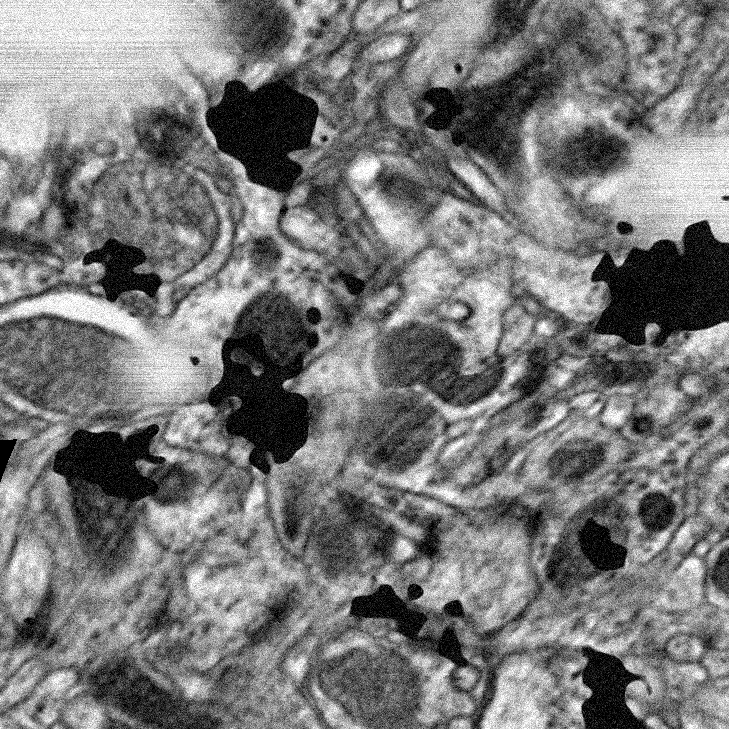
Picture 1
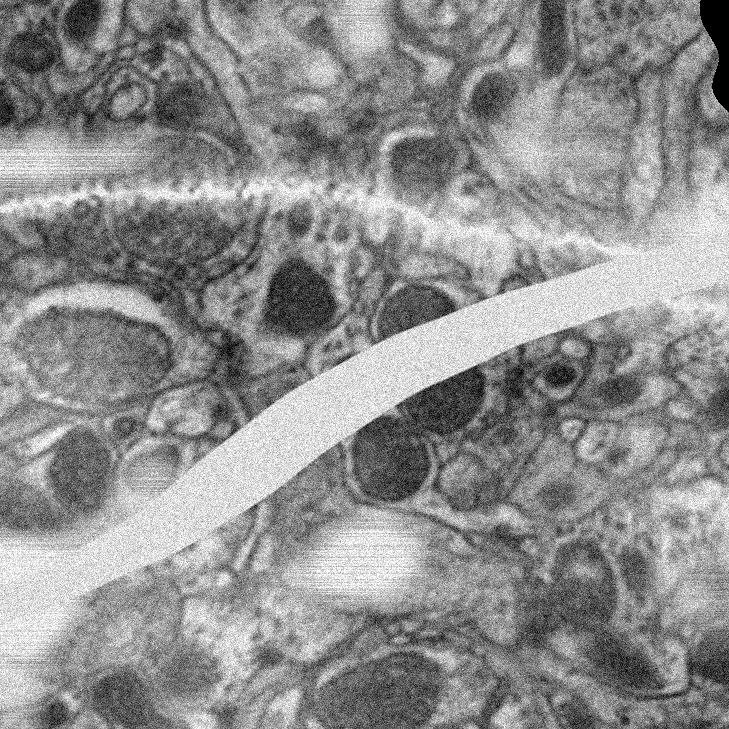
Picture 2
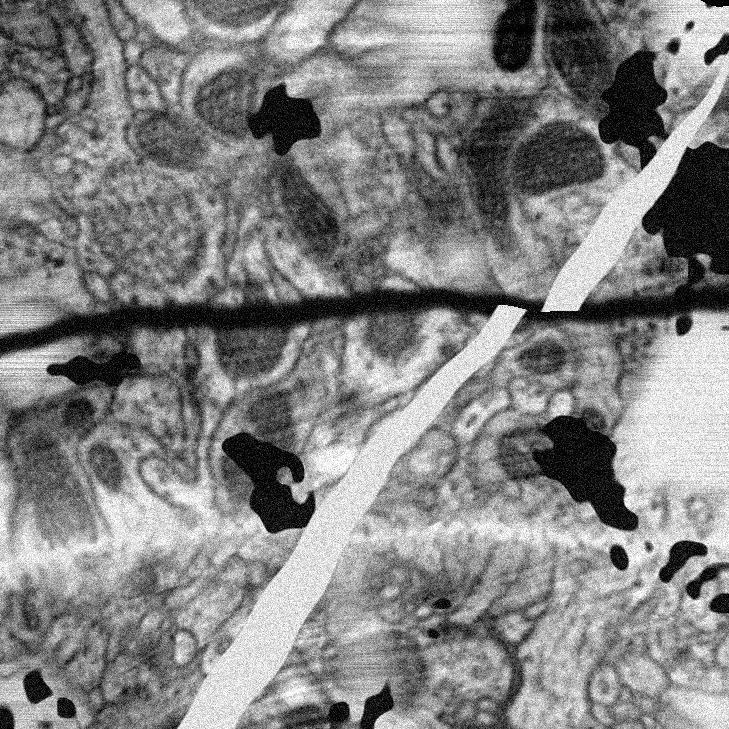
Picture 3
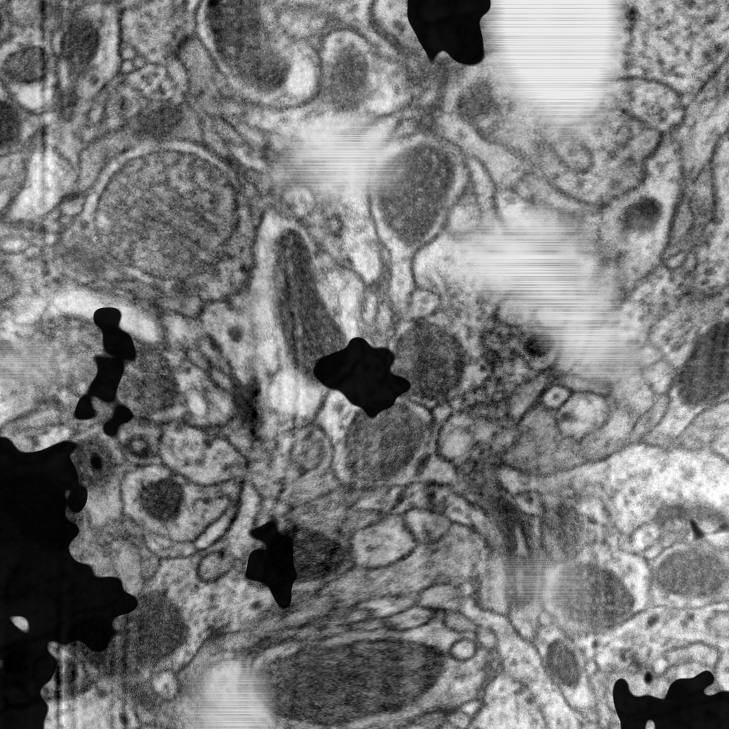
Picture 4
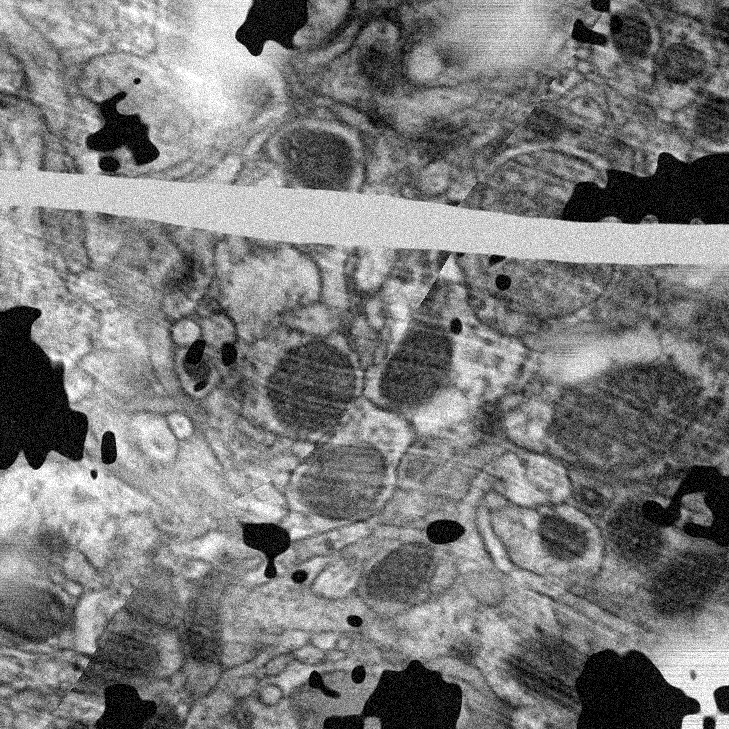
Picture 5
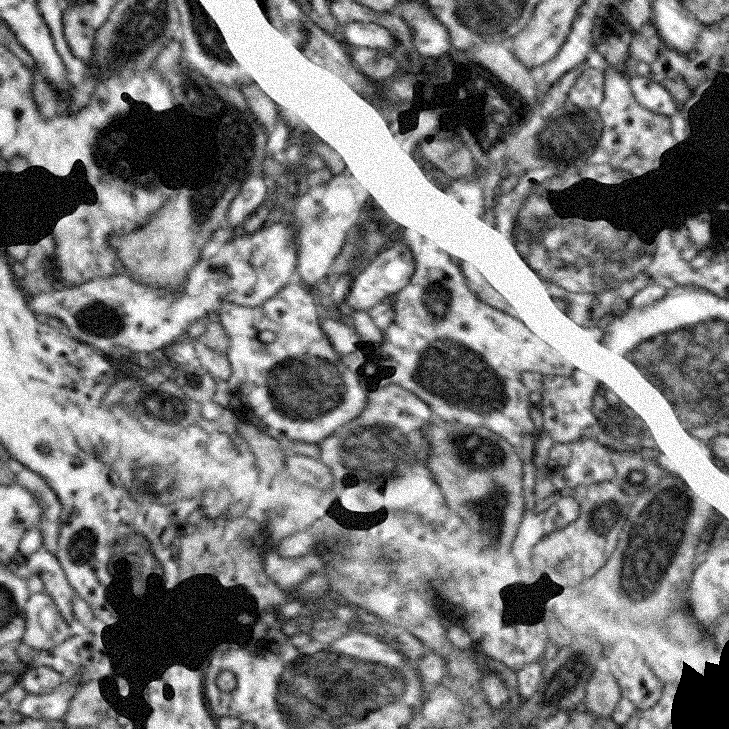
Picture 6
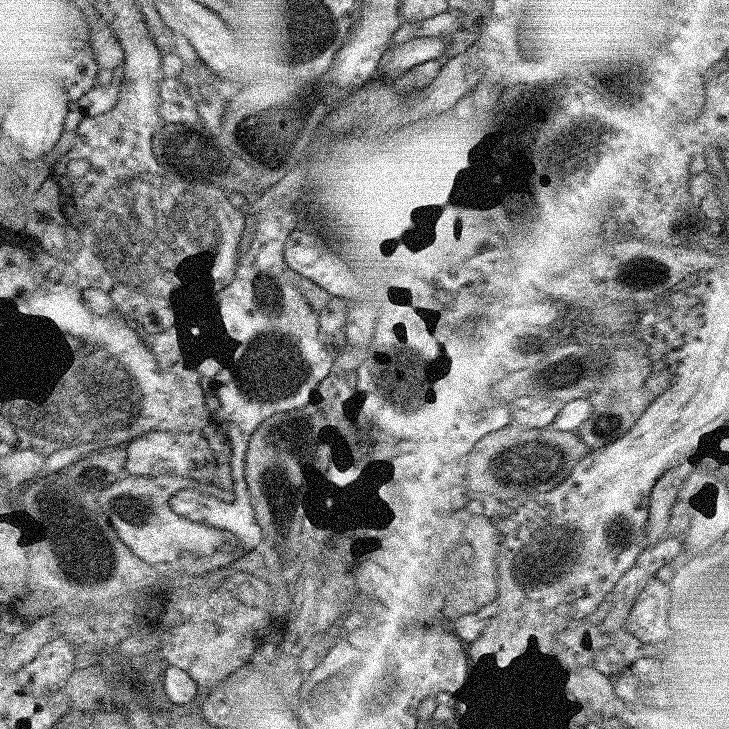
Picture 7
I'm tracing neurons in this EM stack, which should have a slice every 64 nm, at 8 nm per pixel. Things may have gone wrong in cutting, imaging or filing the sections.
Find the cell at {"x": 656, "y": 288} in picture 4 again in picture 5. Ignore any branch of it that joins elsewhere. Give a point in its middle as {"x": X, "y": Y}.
{"x": 133, "y": 288}

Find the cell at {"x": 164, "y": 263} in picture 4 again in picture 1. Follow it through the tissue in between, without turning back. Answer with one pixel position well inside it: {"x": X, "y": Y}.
{"x": 156, "y": 231}

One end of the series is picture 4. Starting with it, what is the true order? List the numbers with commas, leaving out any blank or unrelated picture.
4, 5, 2, 1, 6, 7, 3

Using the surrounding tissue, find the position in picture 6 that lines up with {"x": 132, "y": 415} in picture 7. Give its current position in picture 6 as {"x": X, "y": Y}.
{"x": 604, "y": 422}

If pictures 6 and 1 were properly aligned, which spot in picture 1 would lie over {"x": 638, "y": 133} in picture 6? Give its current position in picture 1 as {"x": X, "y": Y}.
{"x": 102, "y": 129}

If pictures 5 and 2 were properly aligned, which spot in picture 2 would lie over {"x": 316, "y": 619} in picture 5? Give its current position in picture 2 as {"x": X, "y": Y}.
{"x": 418, "y": 600}

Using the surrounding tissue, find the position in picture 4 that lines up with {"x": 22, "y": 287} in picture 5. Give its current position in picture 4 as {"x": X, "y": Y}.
{"x": 726, "y": 283}

